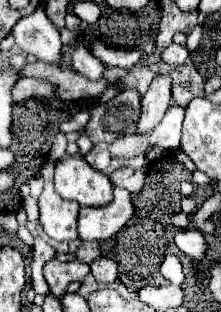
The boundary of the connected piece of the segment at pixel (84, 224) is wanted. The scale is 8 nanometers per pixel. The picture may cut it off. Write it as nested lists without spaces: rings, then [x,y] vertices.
[[[113,188],[113,202],[101,208],[83,206],[79,212],[79,238],[81,240],[107,240],[115,236],[133,216],[131,194],[123,188]]]

